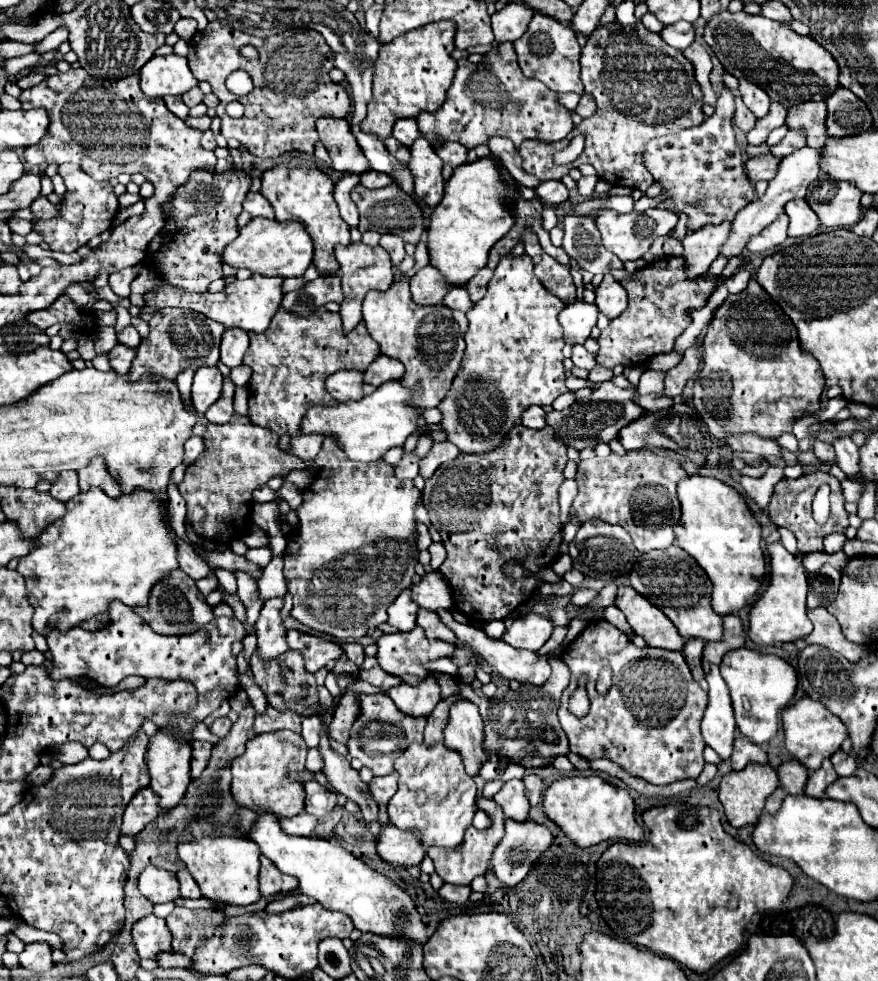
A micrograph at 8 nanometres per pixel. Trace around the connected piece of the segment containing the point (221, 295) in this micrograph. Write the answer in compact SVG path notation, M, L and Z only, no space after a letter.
M254 274L248 280L236 280L232 284L226 284L226 288L216 294L212 294L212 292L196 294L196 292L186 292L182 288L172 288L166 284L166 286L156 286L152 292L148 292L144 296L144 300L146 300L146 306L156 306L156 308L178 306L178 308L188 308L188 310L200 312L200 314L208 316L210 320L224 324L226 328L242 328L246 332L264 332L268 328L272 316L280 308L282 280Z

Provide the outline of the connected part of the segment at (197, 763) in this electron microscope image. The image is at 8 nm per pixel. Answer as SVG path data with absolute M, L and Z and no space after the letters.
M200 740L192 742L192 778L200 776L200 772L206 768L212 748L214 748L212 742L200 742Z

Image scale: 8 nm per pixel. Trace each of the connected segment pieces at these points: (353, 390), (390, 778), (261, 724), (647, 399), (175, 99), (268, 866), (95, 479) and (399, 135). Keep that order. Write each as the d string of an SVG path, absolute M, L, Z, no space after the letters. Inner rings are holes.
M336 372L328 376L326 390L336 400L360 400L362 398L362 372Z
M392 772L388 776L372 778L368 782L368 792L378 804L378 824L380 826L388 826L390 824L390 816L386 812L386 806L388 806L390 798L396 794L396 772Z
M268 706L264 714L256 714L254 730L252 730L254 734L274 732L274 730L300 732L300 716L296 712L276 712L272 706Z
M636 394L636 402L642 408L646 408L646 410L668 410L674 404L672 398L658 396L658 394L652 394L652 396L640 396L640 394Z
M166 96L166 98L164 98L164 102L166 102L168 110L170 110L174 116L178 116L178 118L186 120L186 116L188 116L188 106L182 102L182 98L180 98L180 96Z
M262 856L260 862L262 862L262 866L260 866L260 892L262 892L262 896L270 896L270 894L278 894L278 892L290 892L296 888L296 878L284 876L272 864L272 860Z
M92 460L92 464L88 464L84 470L80 470L80 486L84 490L98 486L100 490L104 490L110 498L118 498L120 488L116 484L116 480L112 480L112 476L106 472L104 468L104 460Z
M412 118L398 120L396 126L394 126L392 136L394 136L396 140L400 140L404 146L410 146L416 138L420 138L420 132L418 132L418 128L416 128L416 120L412 120Z

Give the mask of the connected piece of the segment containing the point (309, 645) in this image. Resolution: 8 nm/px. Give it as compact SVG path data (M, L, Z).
M288 630L286 640L288 640L290 650L298 650L304 656L304 668L306 672L312 672L312 674L318 668L326 666L330 660L338 660L340 656L344 656L338 644L318 638L318 636L302 634L298 630Z

